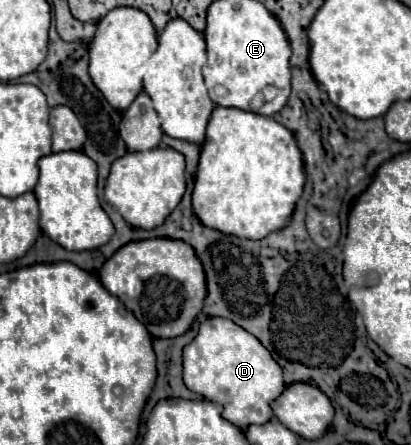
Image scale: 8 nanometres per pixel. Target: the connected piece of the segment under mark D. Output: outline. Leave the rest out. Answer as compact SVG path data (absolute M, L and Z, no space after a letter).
M206 319L198 335L184 347L184 383L190 391L224 407L224 419L240 429L272 419L270 403L286 389L282 369L270 351L248 331L230 319Z

